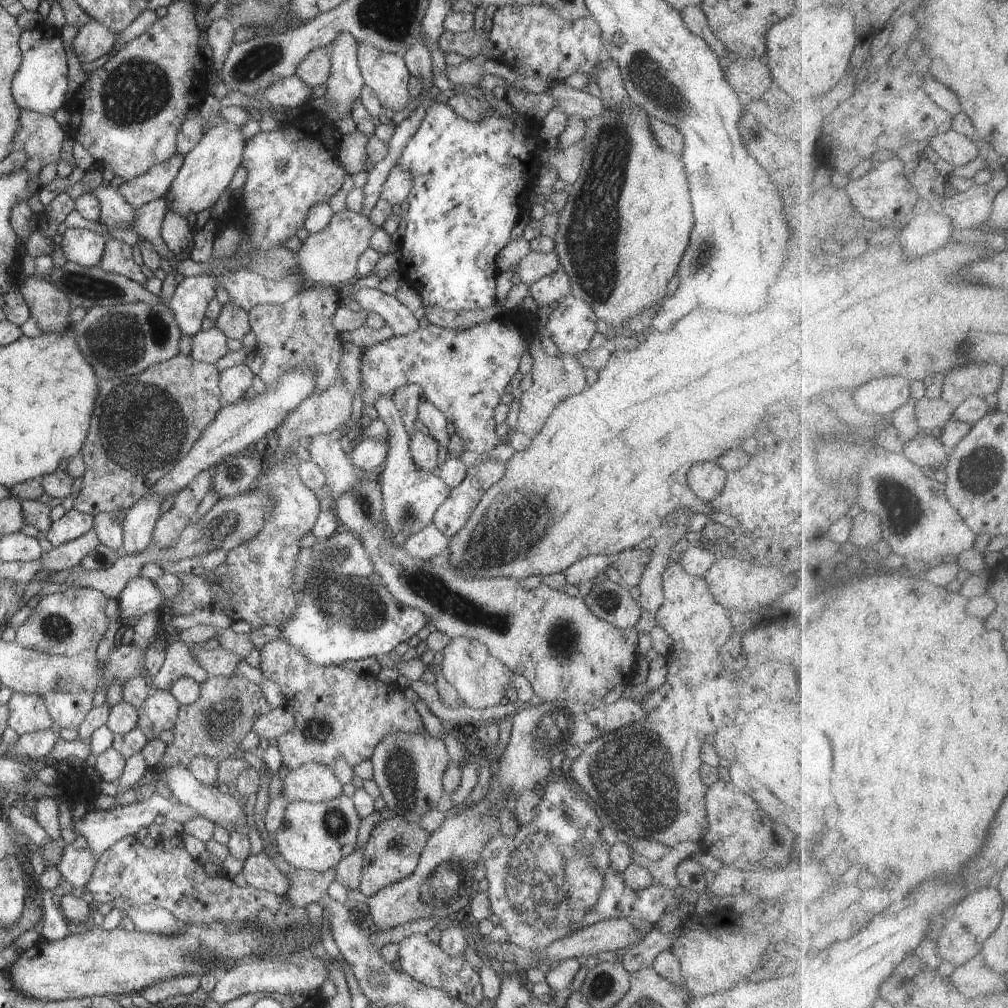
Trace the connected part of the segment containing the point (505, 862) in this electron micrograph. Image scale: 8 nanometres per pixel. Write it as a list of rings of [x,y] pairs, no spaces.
[[[552,780],[552,784],[542,787],[542,794],[543,798],[534,810],[534,818],[530,825],[519,830],[514,837],[505,836],[499,828],[499,832],[484,845],[481,852],[481,858],[485,862],[487,870],[486,876],[489,880],[489,889],[487,890],[487,893],[491,902],[491,910],[494,914],[498,915],[498,918],[500,918],[501,925],[508,933],[508,942],[510,942],[510,944],[527,951],[539,952],[542,949],[545,949],[551,942],[557,941],[560,937],[572,934],[577,930],[582,930],[582,927],[592,926],[595,922],[608,919],[629,919],[633,920],[634,923],[652,923],[655,925],[665,912],[679,914],[682,909],[687,908],[684,901],[681,901],[681,898],[676,896],[675,890],[670,890],[669,888],[662,886],[662,884],[654,884],[637,891],[626,886],[622,875],[619,875],[611,867],[609,859],[609,848],[611,846],[609,846],[600,835],[602,825],[598,816],[596,816],[596,812],[594,812],[594,808],[592,808],[584,798],[580,800],[580,794],[578,794],[566,780]]]

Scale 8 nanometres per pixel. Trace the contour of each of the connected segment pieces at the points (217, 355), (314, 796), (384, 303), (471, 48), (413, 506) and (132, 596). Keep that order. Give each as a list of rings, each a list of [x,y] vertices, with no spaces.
[[[218,328],[200,329],[192,337],[189,357],[199,363],[214,365],[229,351],[226,342],[228,337],[224,336]]]
[[[305,763],[286,775],[284,800],[323,803],[343,794],[342,783],[334,771],[320,763]]]
[[[352,282],[336,288],[338,296],[343,288],[343,296],[339,298],[340,304],[348,305],[352,301],[356,302],[361,309],[375,312],[385,320],[385,324],[394,332],[394,337],[410,334],[420,326],[413,312],[398,302],[394,295],[383,293],[377,288],[356,288],[356,285],[348,284]]]
[[[474,28],[463,33],[455,33],[444,30],[438,37],[438,46],[440,50],[451,52],[452,54],[459,54],[465,59],[472,59],[481,52],[481,48],[487,41],[488,34],[482,32],[475,32]]]
[[[380,395],[373,405],[379,418],[386,423],[389,432],[387,459],[382,463],[378,475],[383,496],[382,512],[385,520],[385,533],[392,539],[399,537],[406,540],[432,522],[436,509],[446,500],[450,488],[438,476],[438,473],[423,471],[415,465],[412,455],[409,453],[411,436],[405,429],[401,414],[392,397]]]
[[[140,576],[129,580],[116,600],[121,620],[132,616],[138,618],[147,612],[160,611],[164,604],[155,581]]]

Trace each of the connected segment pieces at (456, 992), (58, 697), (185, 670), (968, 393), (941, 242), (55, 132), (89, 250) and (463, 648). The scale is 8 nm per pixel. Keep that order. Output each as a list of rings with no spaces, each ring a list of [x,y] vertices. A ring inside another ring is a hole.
[[[426,935],[407,936],[397,945],[399,946],[397,960],[400,962],[400,968],[410,978],[427,987],[442,989],[450,996],[458,997],[468,1007],[478,1006],[484,999],[479,974],[465,958],[451,957],[441,946],[431,942]]]
[[[46,693],[40,695],[52,722],[76,730],[90,712],[94,695],[88,693]]]
[[[177,641],[173,644],[167,644],[164,664],[156,676],[152,677],[152,690],[169,690],[169,686],[182,677],[193,678],[200,684],[209,678],[206,670],[194,658],[190,646],[185,642]]]
[[[972,364],[962,370],[954,370],[946,378],[944,399],[958,407],[968,398],[990,396],[1002,386],[1004,368],[1000,364]]]
[[[947,214],[918,215],[904,230],[902,246],[910,256],[926,256],[950,244],[954,223]]]
[[[20,111],[19,125],[12,141],[12,152],[24,150],[28,159],[38,158],[45,167],[60,160],[66,130],[53,115]]]
[[[70,227],[62,235],[59,247],[67,261],[83,267],[95,267],[101,261],[107,238],[88,229]]]
[[[454,637],[440,652],[434,666],[442,671],[444,678],[458,691],[460,698],[474,710],[482,710],[502,702],[508,686],[513,685],[514,673],[489,653],[481,642],[466,637]]]

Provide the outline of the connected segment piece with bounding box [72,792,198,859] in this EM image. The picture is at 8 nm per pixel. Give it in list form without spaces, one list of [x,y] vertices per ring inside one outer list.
[[[156,792],[146,800],[130,803],[125,807],[116,806],[112,810],[98,809],[96,812],[90,812],[83,821],[73,820],[72,828],[78,835],[81,834],[87,839],[88,848],[93,851],[95,858],[98,859],[109,846],[112,846],[112,843],[118,842],[118,840],[128,835],[135,836],[140,828],[152,824],[154,818],[159,814],[162,814],[168,820],[176,820],[180,824],[187,823],[198,816],[197,812],[194,812],[189,806],[176,802],[173,798],[166,799]]]

